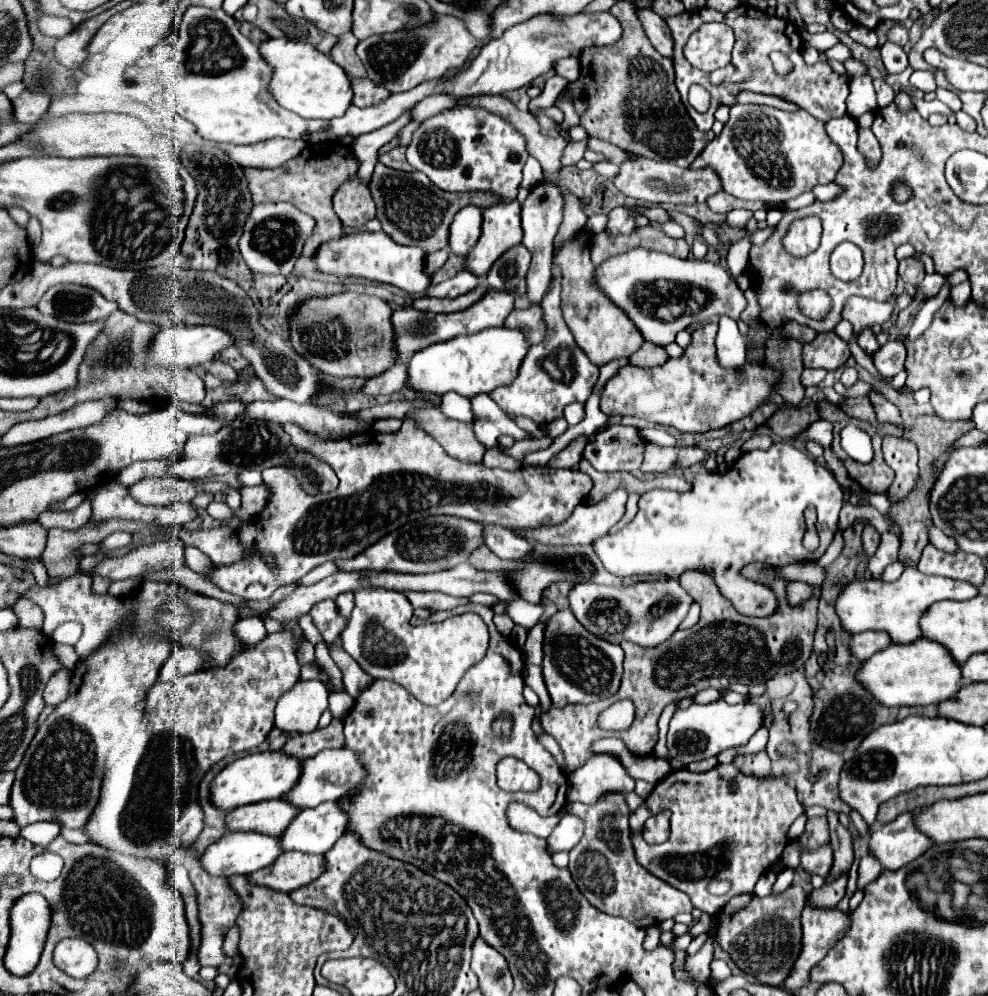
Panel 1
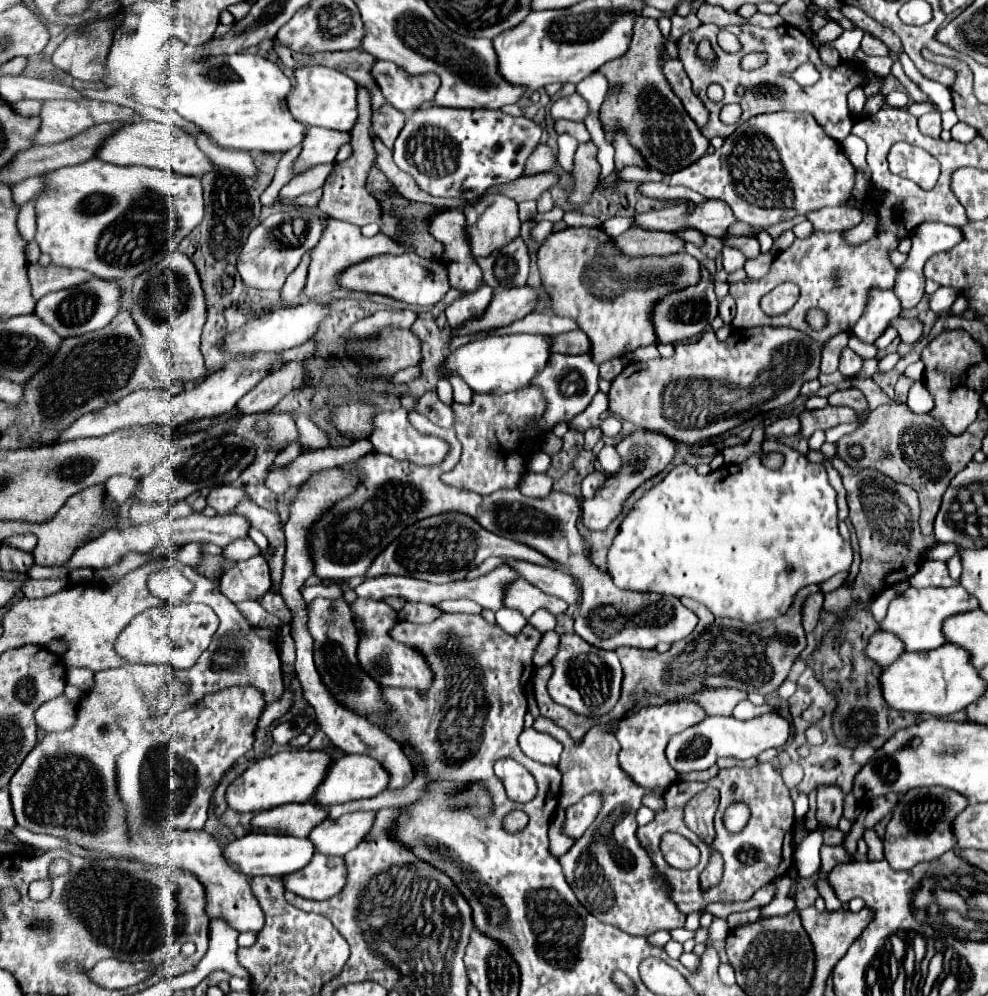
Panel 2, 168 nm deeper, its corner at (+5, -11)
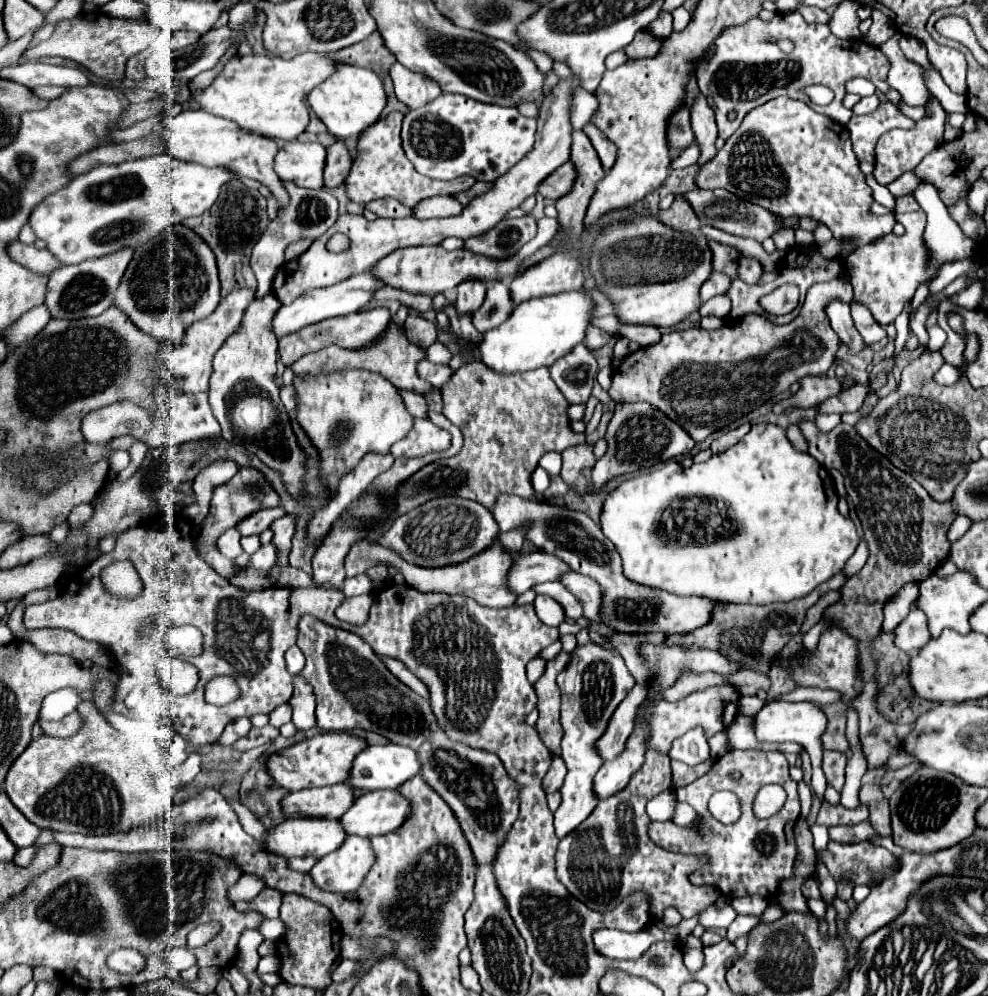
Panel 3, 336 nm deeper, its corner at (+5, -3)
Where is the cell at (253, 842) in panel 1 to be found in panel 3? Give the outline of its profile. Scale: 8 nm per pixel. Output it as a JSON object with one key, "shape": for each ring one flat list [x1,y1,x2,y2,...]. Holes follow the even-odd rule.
{"shape":[[298,817,268,829,266,849,284,857,324,857,336,851,346,839,344,825,340,819,312,819]]}

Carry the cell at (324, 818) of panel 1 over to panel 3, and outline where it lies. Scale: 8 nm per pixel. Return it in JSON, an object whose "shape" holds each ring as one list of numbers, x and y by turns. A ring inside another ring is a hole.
{"shape":[[368,791,356,799,352,809,348,809,342,815,342,819,344,823,348,823,348,835,372,837,396,831,402,823,408,821,410,815,412,815,412,803,398,791]]}

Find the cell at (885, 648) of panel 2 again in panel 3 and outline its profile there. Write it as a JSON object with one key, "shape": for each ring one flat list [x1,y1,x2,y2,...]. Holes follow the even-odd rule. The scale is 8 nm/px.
{"shape":[[920,609,910,611,908,617,896,629,896,647,910,655,924,647,930,639,932,635,928,631,928,617]]}

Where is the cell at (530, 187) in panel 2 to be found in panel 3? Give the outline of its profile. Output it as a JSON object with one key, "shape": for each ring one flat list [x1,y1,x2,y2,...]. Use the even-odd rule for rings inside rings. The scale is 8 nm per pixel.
{"shape":[[568,161,564,165,560,165,552,175,548,175,548,179,544,179,544,183,540,183,538,193,544,195,546,199,556,201,556,199,564,197,566,193,570,193,576,177,578,177,578,173,576,173,572,161]]}

